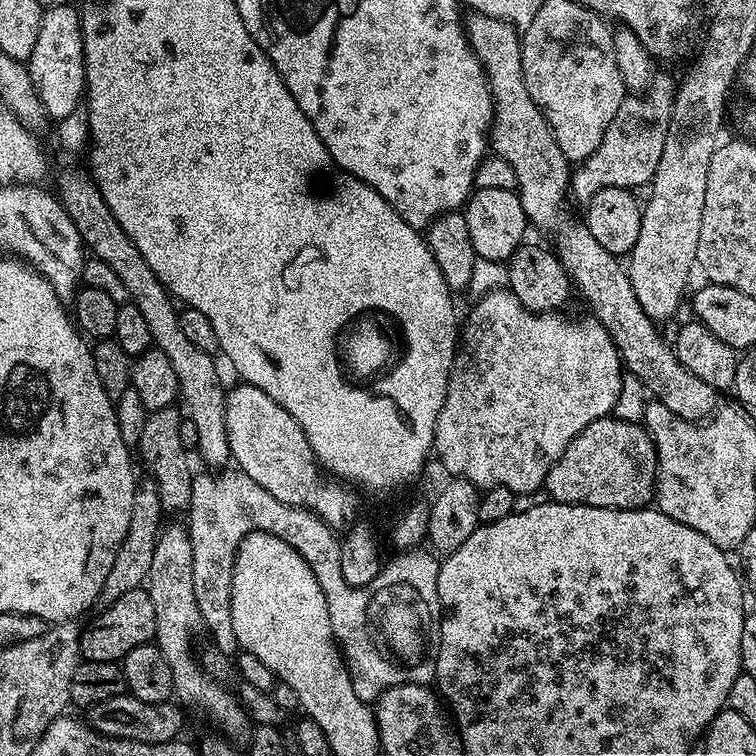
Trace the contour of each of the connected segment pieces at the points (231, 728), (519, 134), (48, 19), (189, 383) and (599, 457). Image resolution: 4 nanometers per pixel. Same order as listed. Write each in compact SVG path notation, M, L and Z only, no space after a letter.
M165 523L160 529L160 537L154 546L154 559L150 561L150 574L146 581L146 591L150 594L150 602L154 602L154 614L156 615L156 639L154 641L161 654L170 662L170 674L172 675L172 690L175 699L181 705L189 704L192 708L201 708L208 715L208 720L213 724L215 731L229 742L247 741L250 736L248 728L248 712L236 701L234 693L221 681L215 680L200 667L197 653L192 653L192 639L196 631L201 631L202 621L198 602L194 598L194 566L192 558L192 547L190 546L190 534L183 523Z
M469 11L466 16L466 31L468 41L474 50L474 54L480 60L481 66L488 73L488 85L492 91L492 130L490 133L490 148L495 155L506 158L510 166L514 166L518 195L522 202L522 210L528 215L528 223L533 229L541 228L544 232L553 232L551 243L554 251L562 262L568 277L572 279L578 296L588 303L591 315L610 334L616 349L620 351L620 359L623 367L629 373L637 376L655 399L666 406L666 410L674 410L674 414L683 420L704 422L717 411L717 389L711 388L702 378L690 374L686 366L676 356L675 347L664 341L664 336L659 332L657 321L650 319L642 306L638 306L638 300L634 298L633 287L630 286L628 269L622 263L621 257L610 254L605 250L594 234L590 234L587 224L583 219L568 216L564 209L564 198L569 195L570 162L558 150L558 142L554 142L554 134L544 116L544 111L535 104L526 88L526 79L523 78L521 33L513 28L506 20L490 18L481 12Z
M73 5L47 7L38 30L38 40L28 59L28 73L45 115L61 120L77 111L84 87L84 42L81 38L80 15Z
M87 171L80 172L77 176L60 176L56 180L60 190L58 199L64 205L64 209L70 214L74 226L78 230L85 249L95 259L106 262L118 278L122 278L122 286L126 286L128 300L134 306L138 306L143 320L146 321L146 330L150 330L154 347L166 354L171 368L174 370L174 378L178 378L180 387L179 399L182 401L182 412L187 423L192 425L195 447L200 447L200 456L205 460L207 467L212 470L219 469L229 463L232 451L226 438L226 408L224 398L226 384L220 381L220 372L216 369L213 353L206 350L198 350L194 342L186 339L182 334L180 314L173 297L162 281L146 266L146 258L138 254L138 246L130 242L130 238L118 226L118 220L114 214L110 214L110 206L100 194L99 188Z
M611 415L590 422L586 430L579 432L566 446L562 458L544 479L544 488L551 499L558 504L585 504L599 508L646 508L653 503L656 490L656 447L652 435L644 429L643 423L632 423Z

